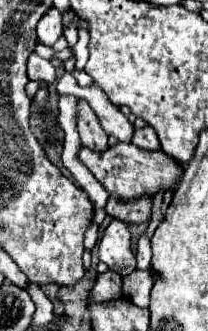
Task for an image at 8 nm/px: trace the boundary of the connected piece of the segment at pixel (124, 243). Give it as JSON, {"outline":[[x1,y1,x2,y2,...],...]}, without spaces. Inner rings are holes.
{"outline":[[112,221,98,245,100,261,104,261,112,271,126,277,136,267,136,257,132,253,132,233,124,221]]}

